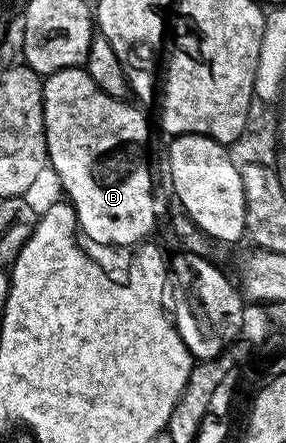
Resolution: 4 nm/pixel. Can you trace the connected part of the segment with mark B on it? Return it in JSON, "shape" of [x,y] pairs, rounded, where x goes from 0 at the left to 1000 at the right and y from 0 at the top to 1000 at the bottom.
{"shape":[[[273,149],[164,169],[150,187],[154,305],[175,384],[196,391],[224,427],[220,445],[259,470],[266,508],[308,519],[322,537],[343,540],[343,551],[462,555],[528,540],[591,481],[594,438],[580,427],[580,384],[563,350],[559,357],[545,350],[545,312],[514,262],[448,226],[374,212],[360,194],[329,190],[308,165]]]}

